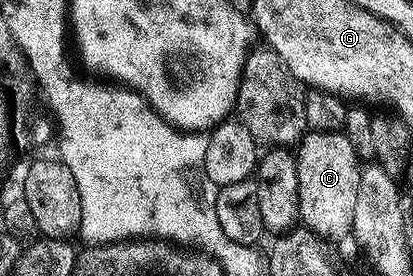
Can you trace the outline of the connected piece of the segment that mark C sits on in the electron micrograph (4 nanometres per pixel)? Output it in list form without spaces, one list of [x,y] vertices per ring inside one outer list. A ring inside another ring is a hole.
[[[346,133],[303,134],[297,146],[297,187],[299,221],[328,243],[336,243],[353,233],[353,211],[357,211],[357,183],[361,159]]]

